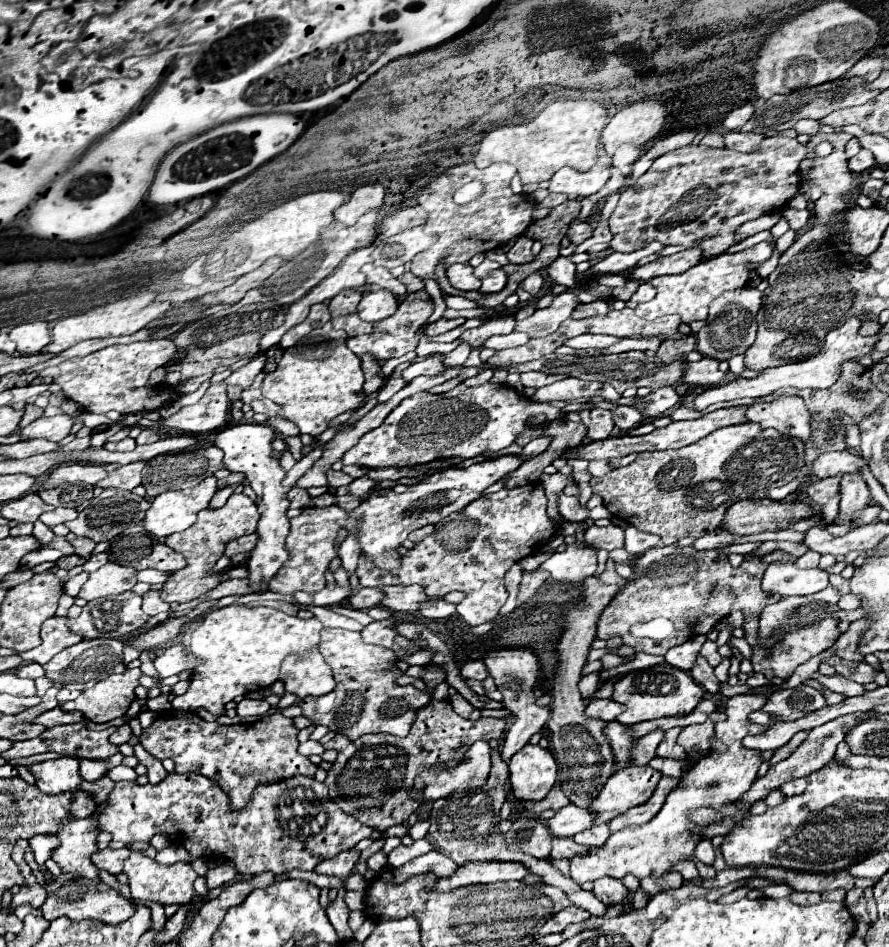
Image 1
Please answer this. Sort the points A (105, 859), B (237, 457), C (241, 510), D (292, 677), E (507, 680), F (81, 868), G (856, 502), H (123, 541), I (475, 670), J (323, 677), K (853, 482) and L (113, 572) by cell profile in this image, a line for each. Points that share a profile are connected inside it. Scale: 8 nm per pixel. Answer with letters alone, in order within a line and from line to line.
A
B
C
D J
E
F
G K
H
I
L

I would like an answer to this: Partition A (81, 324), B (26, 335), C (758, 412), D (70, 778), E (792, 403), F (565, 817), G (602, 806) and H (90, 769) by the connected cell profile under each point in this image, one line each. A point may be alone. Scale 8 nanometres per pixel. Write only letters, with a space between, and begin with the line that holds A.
A
B
C E
D
F
G
H

